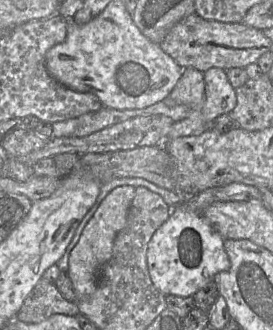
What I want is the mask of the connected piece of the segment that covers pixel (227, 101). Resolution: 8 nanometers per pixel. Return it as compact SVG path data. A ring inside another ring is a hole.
M213 67L205 71L204 82L205 101L201 113L208 123L212 123L216 117L230 113L235 108L236 91L222 68Z

